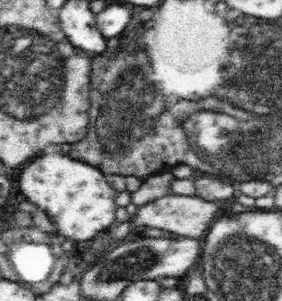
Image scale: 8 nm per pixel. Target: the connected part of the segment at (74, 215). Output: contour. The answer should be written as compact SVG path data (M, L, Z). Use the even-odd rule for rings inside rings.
M44 153L22 171L20 189L32 203L48 213L60 235L72 237L75 242L92 240L98 231L111 230L116 224L114 197L117 191L96 167L82 161L74 161L60 153Z

